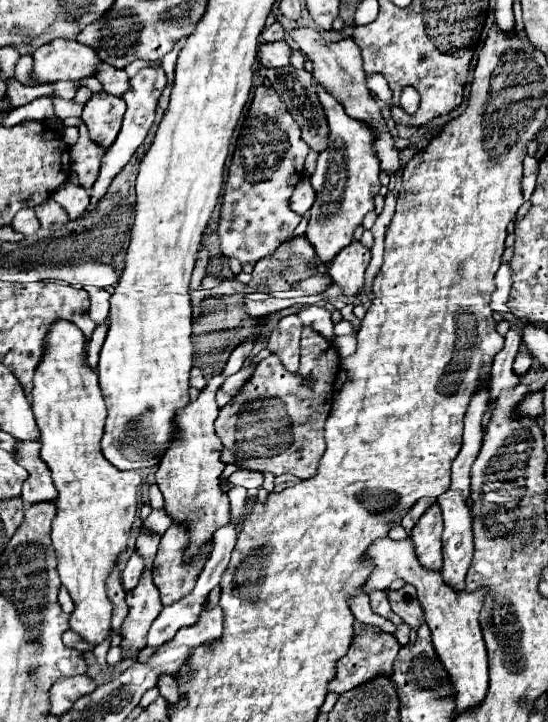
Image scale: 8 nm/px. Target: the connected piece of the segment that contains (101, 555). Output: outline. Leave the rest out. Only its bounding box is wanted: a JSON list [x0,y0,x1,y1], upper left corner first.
[31,321,141,643]

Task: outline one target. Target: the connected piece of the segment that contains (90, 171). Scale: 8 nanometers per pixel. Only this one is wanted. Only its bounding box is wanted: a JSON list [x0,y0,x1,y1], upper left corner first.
[71,123,105,189]

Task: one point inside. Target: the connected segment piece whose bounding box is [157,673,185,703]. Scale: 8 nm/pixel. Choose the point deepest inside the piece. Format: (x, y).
(167, 687)

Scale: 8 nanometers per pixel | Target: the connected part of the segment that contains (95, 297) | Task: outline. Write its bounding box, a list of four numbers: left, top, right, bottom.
[85,285,111,323]

